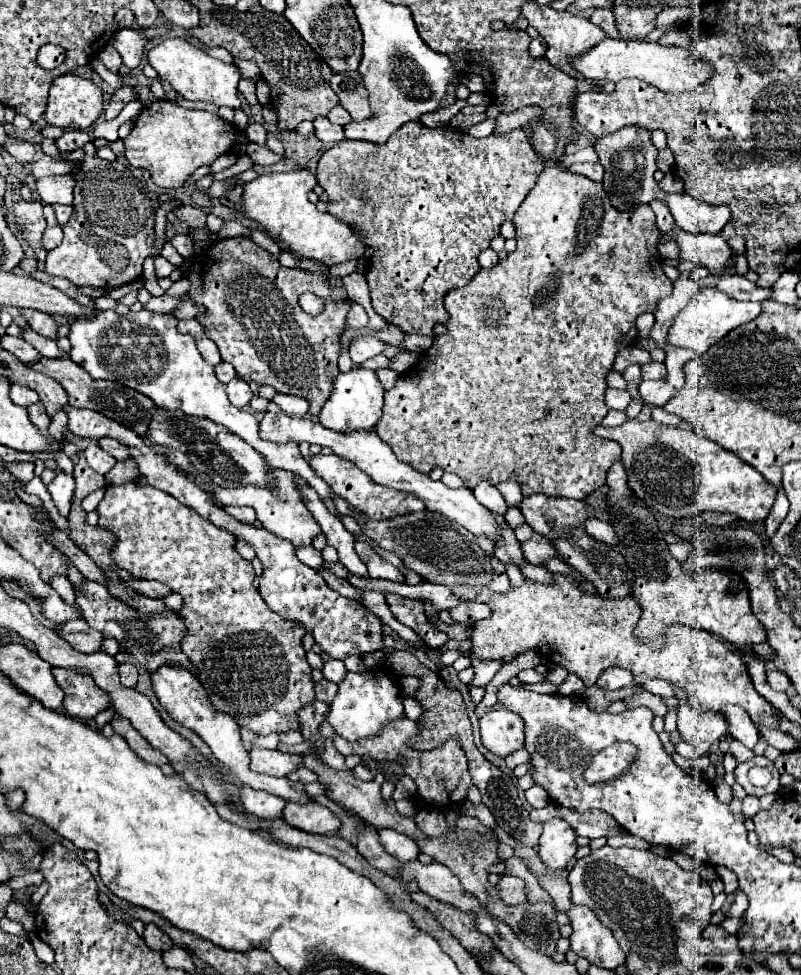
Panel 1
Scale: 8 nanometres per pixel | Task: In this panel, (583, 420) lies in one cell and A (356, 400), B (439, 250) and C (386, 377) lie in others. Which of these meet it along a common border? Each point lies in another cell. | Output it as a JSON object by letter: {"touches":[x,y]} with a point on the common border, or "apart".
{"A":{"touches":[381,410]},"B":{"touches":[452,290]},"C":{"touches":[394,384]}}

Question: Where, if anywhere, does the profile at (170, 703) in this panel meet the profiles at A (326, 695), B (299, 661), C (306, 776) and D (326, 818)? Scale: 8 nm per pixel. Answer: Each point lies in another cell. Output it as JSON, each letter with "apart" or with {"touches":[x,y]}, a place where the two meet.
{"A":"apart","B":{"touches":[213,703]},"C":{"touches":[294,781]},"D":{"touches":[299,802]}}

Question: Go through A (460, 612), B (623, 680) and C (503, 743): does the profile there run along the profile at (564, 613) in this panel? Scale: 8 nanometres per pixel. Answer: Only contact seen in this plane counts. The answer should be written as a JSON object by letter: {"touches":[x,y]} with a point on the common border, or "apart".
{"A":{"touches":[479,602]},"B":{"touches":[621,668]},"C":"apart"}

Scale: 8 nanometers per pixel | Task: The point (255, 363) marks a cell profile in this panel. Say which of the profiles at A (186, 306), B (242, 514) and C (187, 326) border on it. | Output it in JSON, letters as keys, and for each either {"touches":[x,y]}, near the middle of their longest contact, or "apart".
{"A":{"touches":[197,304]},"B":"apart","C":{"touches":[201,325]}}

